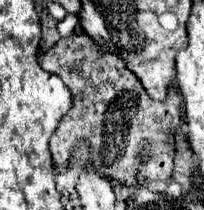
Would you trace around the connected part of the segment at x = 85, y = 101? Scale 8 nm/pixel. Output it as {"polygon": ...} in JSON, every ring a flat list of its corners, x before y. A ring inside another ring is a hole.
{"polygon":[[73,32,71,38,75,40,69,40,69,44,63,44,57,52,53,48,53,52,49,50,39,58,39,64,45,70,55,72,67,84,71,98,75,100,75,106,71,106,51,136,55,170,65,172,73,146,79,140,87,140,91,144,93,166,103,176,127,186,139,186,137,182,147,180,169,180,173,172,173,134,181,114,181,96,171,88,167,100,151,100,137,76,133,76,117,56,103,52,89,42,83,32]]}

